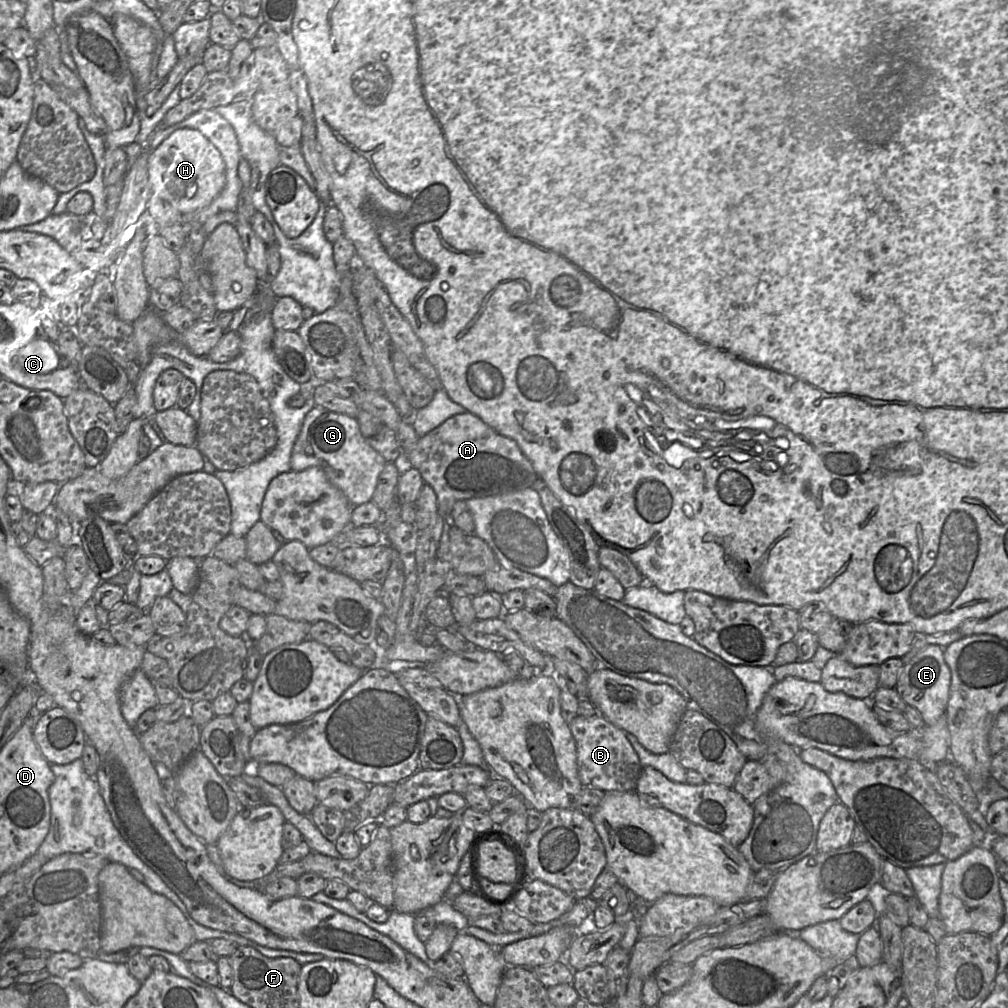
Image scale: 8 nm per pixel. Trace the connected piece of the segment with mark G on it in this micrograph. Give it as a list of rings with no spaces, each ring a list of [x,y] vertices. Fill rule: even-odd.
[[[315,405],[305,416],[291,454],[291,469],[321,467],[331,484],[341,490],[353,506],[370,502],[386,459],[363,437],[355,417]]]

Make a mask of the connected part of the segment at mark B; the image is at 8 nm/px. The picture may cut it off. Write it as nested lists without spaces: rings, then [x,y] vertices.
[[[599,713],[591,717],[578,715],[569,723],[569,727],[576,742],[578,775],[583,786],[603,792],[635,790],[643,766],[624,730],[612,724]]]

